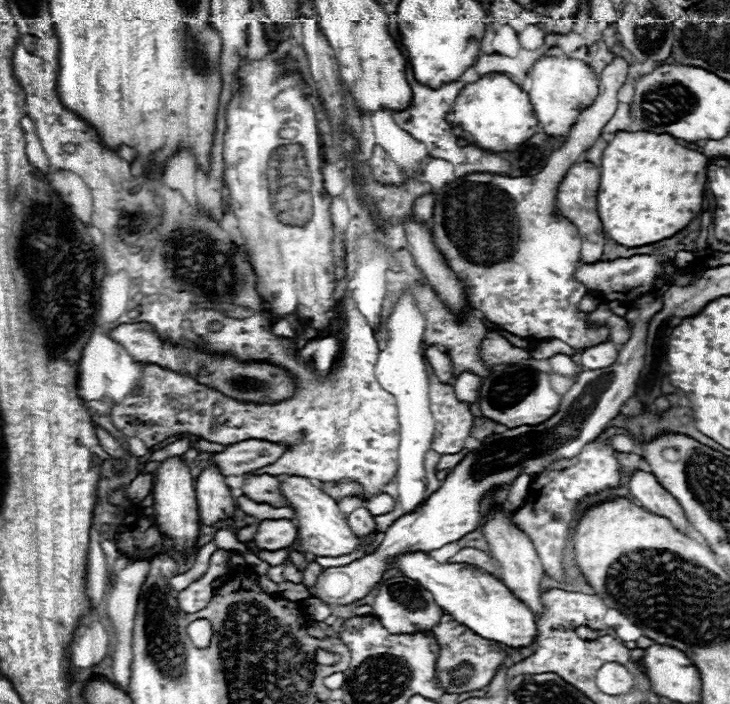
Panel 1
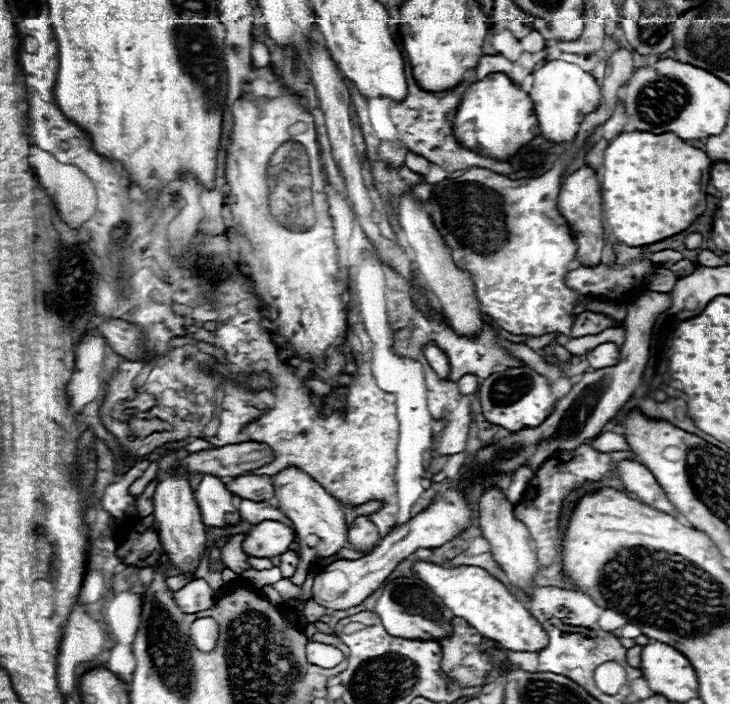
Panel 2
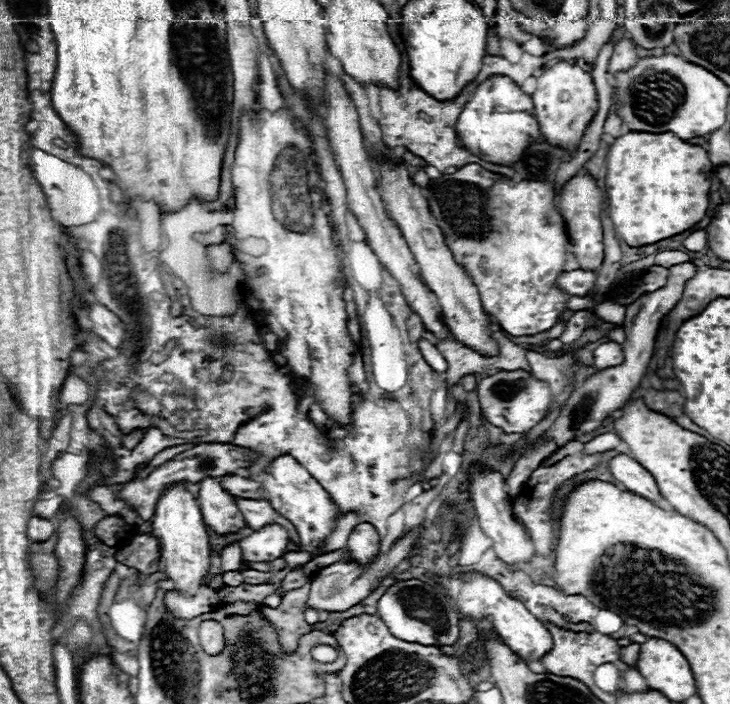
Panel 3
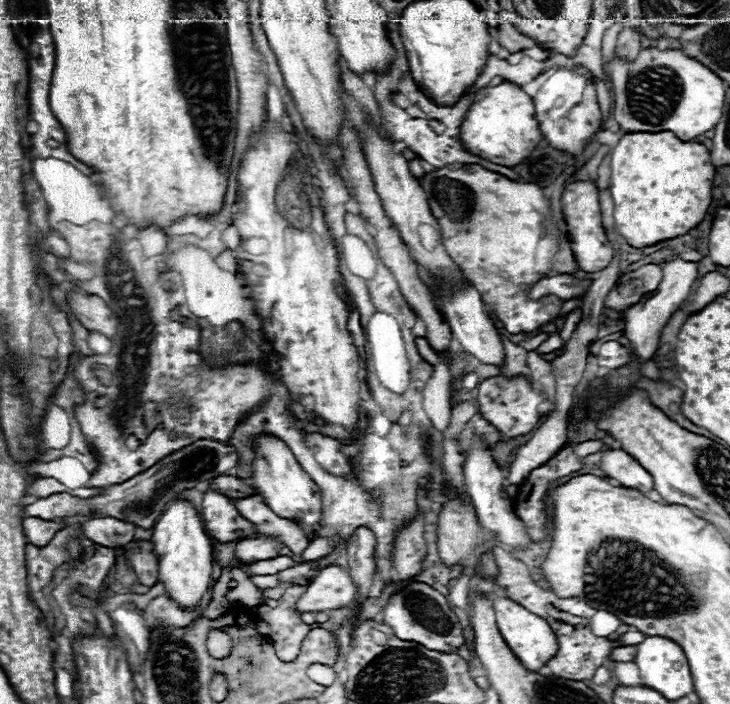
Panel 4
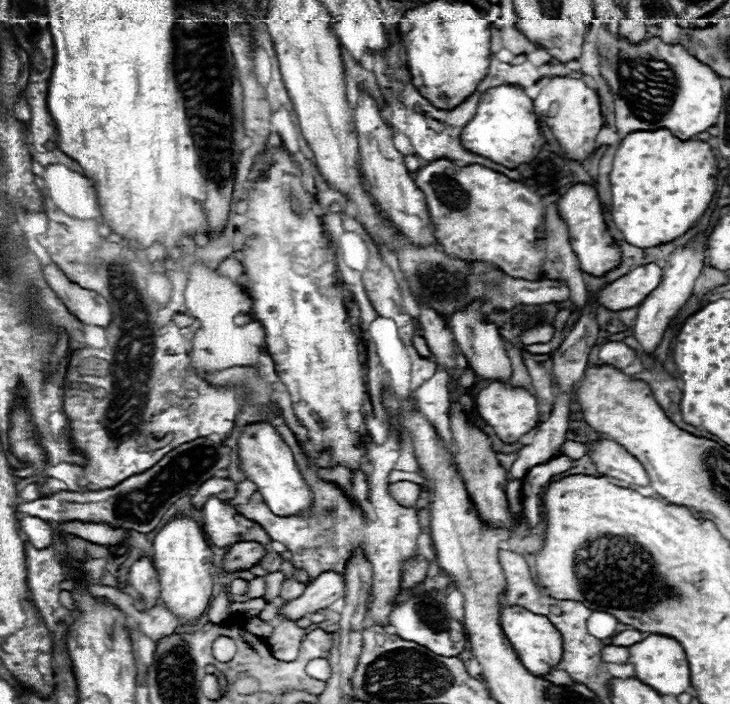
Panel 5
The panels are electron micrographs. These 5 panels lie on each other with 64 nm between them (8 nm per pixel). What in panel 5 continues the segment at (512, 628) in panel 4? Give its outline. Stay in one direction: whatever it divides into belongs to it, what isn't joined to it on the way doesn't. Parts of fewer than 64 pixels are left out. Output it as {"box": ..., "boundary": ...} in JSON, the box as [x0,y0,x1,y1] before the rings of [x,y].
{"box":[500,604,562,676],"boundary":[[[500,604],[500,626],[502,626],[502,632],[506,634],[508,642],[512,644],[512,648],[516,650],[520,662],[526,666],[528,672],[542,676],[542,674],[548,674],[554,668],[554,664],[560,662],[560,658],[562,658],[562,636],[546,616],[532,614],[520,606]]]}

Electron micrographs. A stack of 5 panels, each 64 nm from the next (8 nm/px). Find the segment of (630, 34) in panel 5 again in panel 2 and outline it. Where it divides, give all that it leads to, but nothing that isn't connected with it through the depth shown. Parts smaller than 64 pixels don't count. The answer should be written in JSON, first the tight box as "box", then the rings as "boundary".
{"box":[428,48,632,336],"boundary":[[[618,48],[604,70],[600,106],[582,118],[572,140],[572,150],[562,154],[552,168],[538,178],[510,180],[486,168],[470,168],[458,178],[448,178],[434,186],[428,206],[454,264],[470,274],[478,296],[480,312],[492,318],[500,328],[518,336],[562,334],[570,336],[576,320],[574,306],[580,292],[566,286],[570,262],[576,258],[578,244],[572,228],[560,216],[556,198],[566,166],[586,140],[614,114],[618,106],[618,88],[632,74],[632,52]]]}

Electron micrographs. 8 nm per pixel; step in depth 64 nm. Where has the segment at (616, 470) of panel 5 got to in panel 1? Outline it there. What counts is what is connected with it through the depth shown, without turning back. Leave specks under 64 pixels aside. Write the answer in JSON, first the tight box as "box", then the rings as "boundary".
{"box":[628,470,692,534],"boundary":[[[642,470],[634,472],[630,476],[628,488],[630,488],[630,494],[634,496],[638,506],[646,508],[648,512],[652,512],[656,516],[668,518],[672,522],[672,526],[676,530],[680,530],[682,534],[692,532],[692,526],[690,526],[688,518],[686,518],[684,510],[676,502],[676,498],[672,494],[668,494],[652,474],[642,472]]]}

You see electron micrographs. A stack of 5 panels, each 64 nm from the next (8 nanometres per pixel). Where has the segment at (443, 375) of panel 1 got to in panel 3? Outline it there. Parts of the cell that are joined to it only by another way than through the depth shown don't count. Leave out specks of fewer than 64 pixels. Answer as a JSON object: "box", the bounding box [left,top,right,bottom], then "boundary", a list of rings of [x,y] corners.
{"box":[418,340,448,372],"boundary":[[[420,340],[418,346],[420,346],[420,352],[422,352],[424,360],[426,360],[436,372],[446,372],[446,370],[448,370],[446,358],[440,354],[440,350],[438,350],[434,344],[430,344],[428,340]]]}

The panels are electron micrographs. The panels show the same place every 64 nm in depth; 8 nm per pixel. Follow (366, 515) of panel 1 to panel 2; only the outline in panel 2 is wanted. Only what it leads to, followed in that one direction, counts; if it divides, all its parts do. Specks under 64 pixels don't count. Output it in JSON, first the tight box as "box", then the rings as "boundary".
{"box":[348,516,380,550],"boundary":[[[358,516],[354,518],[354,522],[350,524],[350,530],[348,530],[348,540],[354,548],[358,550],[368,550],[372,546],[378,544],[380,540],[380,534],[374,526],[374,522],[368,518],[368,516]]]}

